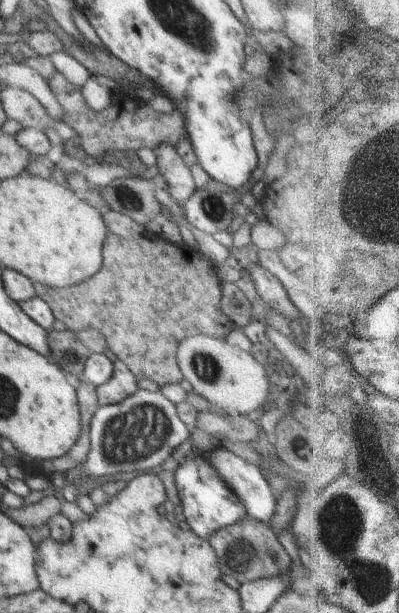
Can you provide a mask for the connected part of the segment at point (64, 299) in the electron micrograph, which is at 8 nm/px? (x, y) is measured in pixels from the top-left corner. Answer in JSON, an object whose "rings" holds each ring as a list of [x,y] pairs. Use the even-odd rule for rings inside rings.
{"rings":[[[108,233],[108,236],[104,238],[104,266],[100,266],[100,274],[94,274],[92,278],[88,278],[88,282],[80,282],[80,286],[64,286],[62,289],[56,289],[56,286],[40,285],[36,282],[34,284],[36,295],[48,303],[55,318],[59,319],[60,322],[64,322],[64,326],[67,326],[68,333],[84,330],[85,328],[100,330],[100,334],[104,334],[104,338],[106,338],[108,348],[116,354],[120,361],[128,366],[137,379],[150,378],[160,387],[166,383],[180,383],[183,374],[177,366],[177,350],[180,342],[184,338],[188,338],[188,334],[192,334],[192,300],[210,300],[210,302],[220,300],[221,292],[220,280],[216,276],[216,268],[213,264],[204,255],[198,255],[190,248],[178,244],[182,248],[180,250],[176,244],[170,244],[170,242],[166,242],[164,238],[158,238],[158,236],[156,238],[144,238],[144,236],[142,238],[120,238],[116,234]],[[98,314],[116,314],[116,318],[112,320],[112,324],[106,324],[106,320],[102,320]]]}

